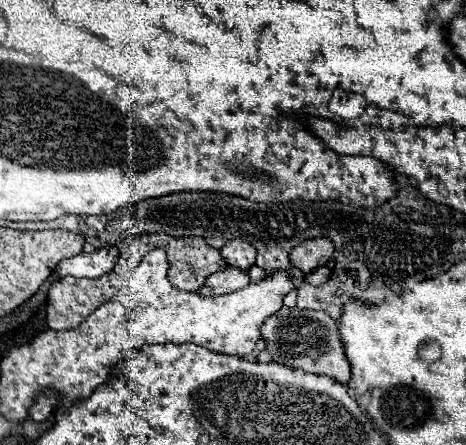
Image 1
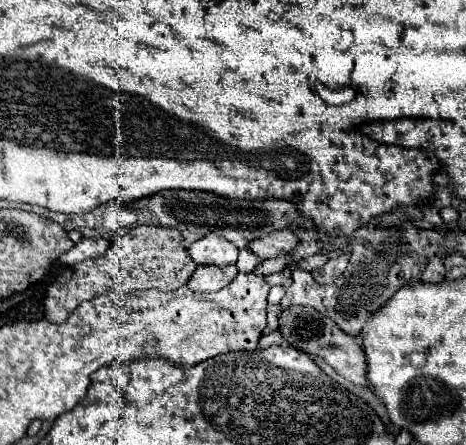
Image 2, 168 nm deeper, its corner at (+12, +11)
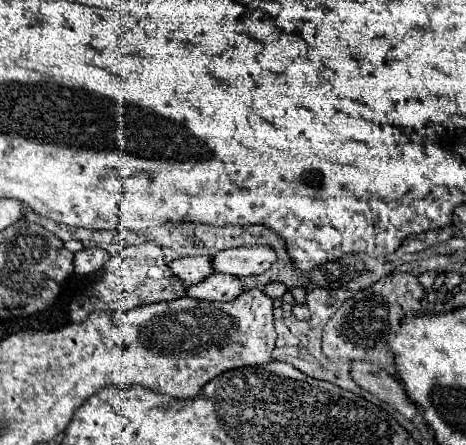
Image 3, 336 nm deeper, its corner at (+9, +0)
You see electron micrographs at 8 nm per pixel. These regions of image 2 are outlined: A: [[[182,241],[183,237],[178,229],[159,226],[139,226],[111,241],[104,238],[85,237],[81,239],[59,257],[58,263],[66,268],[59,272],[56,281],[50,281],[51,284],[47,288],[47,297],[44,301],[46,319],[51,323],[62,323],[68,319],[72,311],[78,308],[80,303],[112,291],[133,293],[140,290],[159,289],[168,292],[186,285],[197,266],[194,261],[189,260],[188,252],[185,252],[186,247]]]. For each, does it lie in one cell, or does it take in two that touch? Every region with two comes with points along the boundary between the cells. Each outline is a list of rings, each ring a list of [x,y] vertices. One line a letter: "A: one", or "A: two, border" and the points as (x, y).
A: two, border (110, 241), (101, 255), (65, 266)

